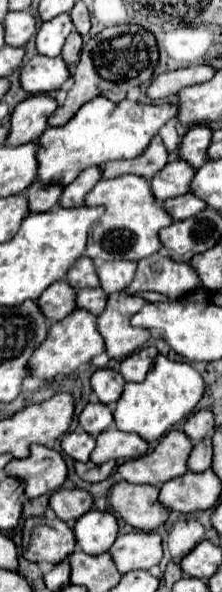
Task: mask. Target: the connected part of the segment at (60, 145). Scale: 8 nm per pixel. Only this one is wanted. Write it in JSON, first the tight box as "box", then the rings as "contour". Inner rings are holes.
{"box":[37,97,179,185],"contour":[[[95,97],[85,103],[73,121],[65,123],[65,127],[47,127],[41,135],[39,143],[39,173],[37,179],[45,183],[69,185],[79,177],[81,171],[93,165],[103,165],[115,159],[135,159],[139,157],[149,141],[159,133],[159,129],[177,115],[179,103],[137,103],[123,99],[119,103],[109,101],[107,97]]]}

